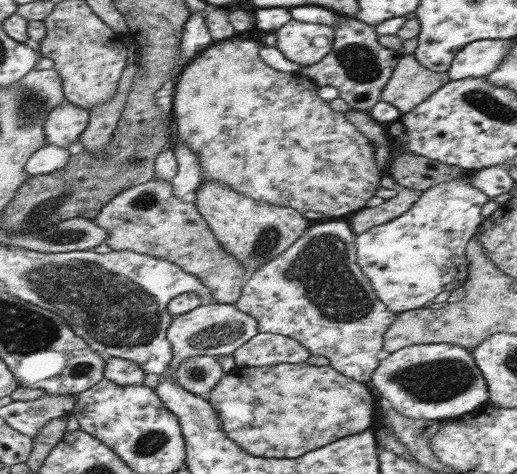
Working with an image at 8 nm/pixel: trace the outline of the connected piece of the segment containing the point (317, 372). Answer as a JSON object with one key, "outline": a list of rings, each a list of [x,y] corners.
{"outline":[[[278,364],[274,366],[237,366],[228,372],[208,396],[219,413],[227,435],[246,452],[254,456],[292,458],[304,456],[306,452],[328,446],[346,436],[367,431],[374,422],[377,412],[377,396],[367,383],[361,383],[334,367],[301,364]]]}

